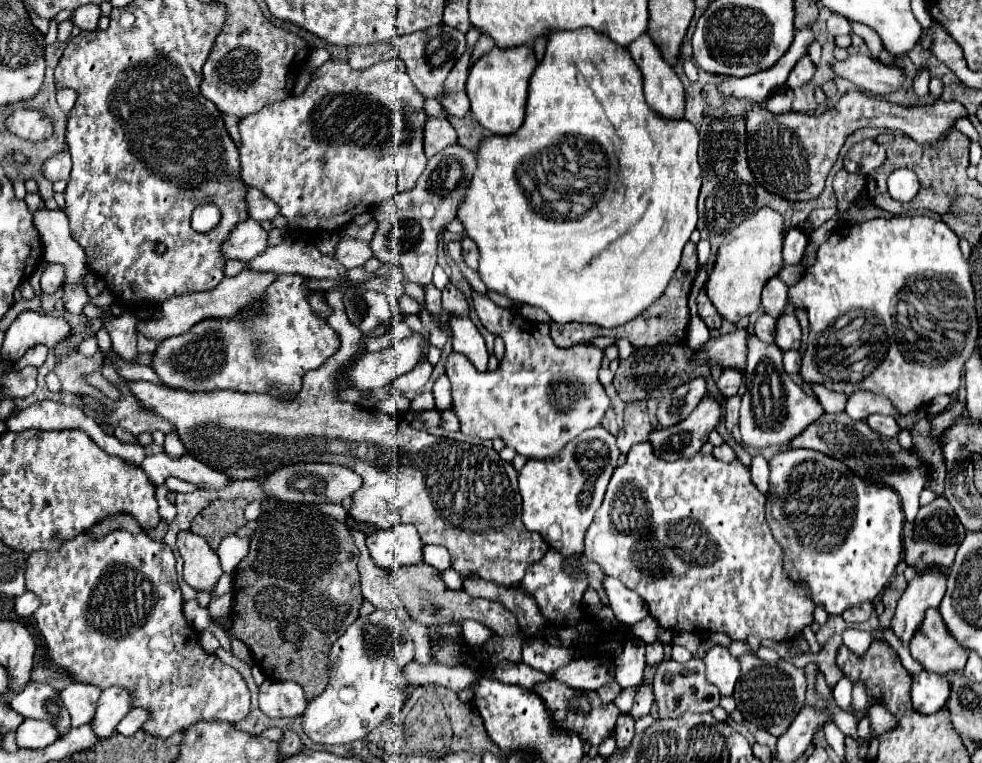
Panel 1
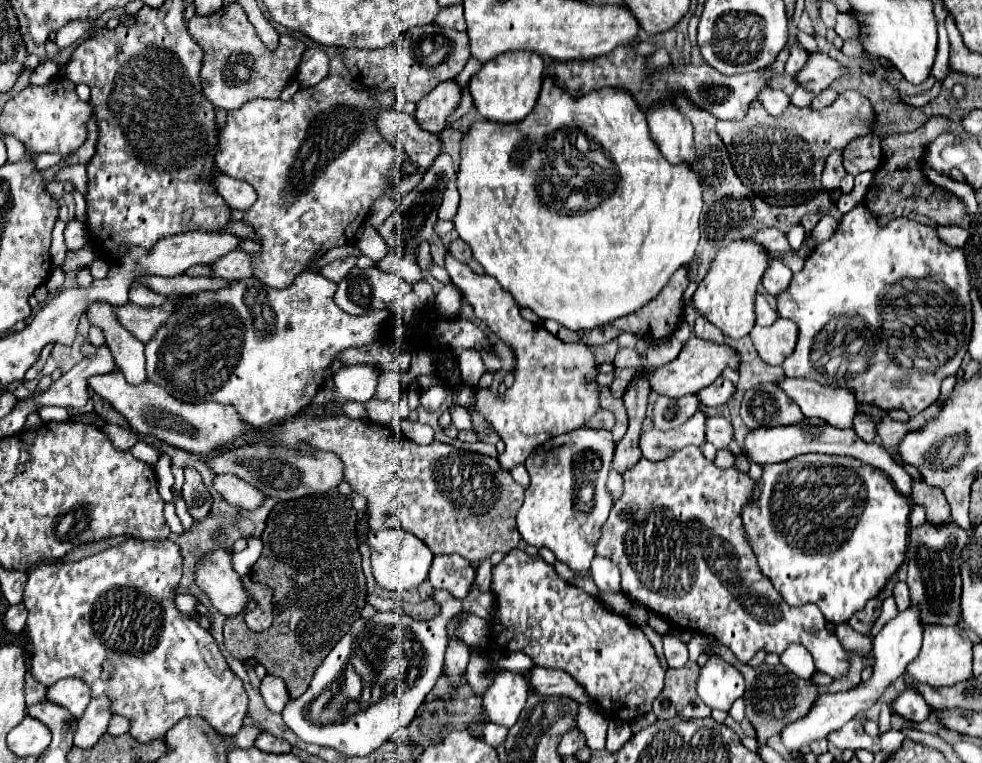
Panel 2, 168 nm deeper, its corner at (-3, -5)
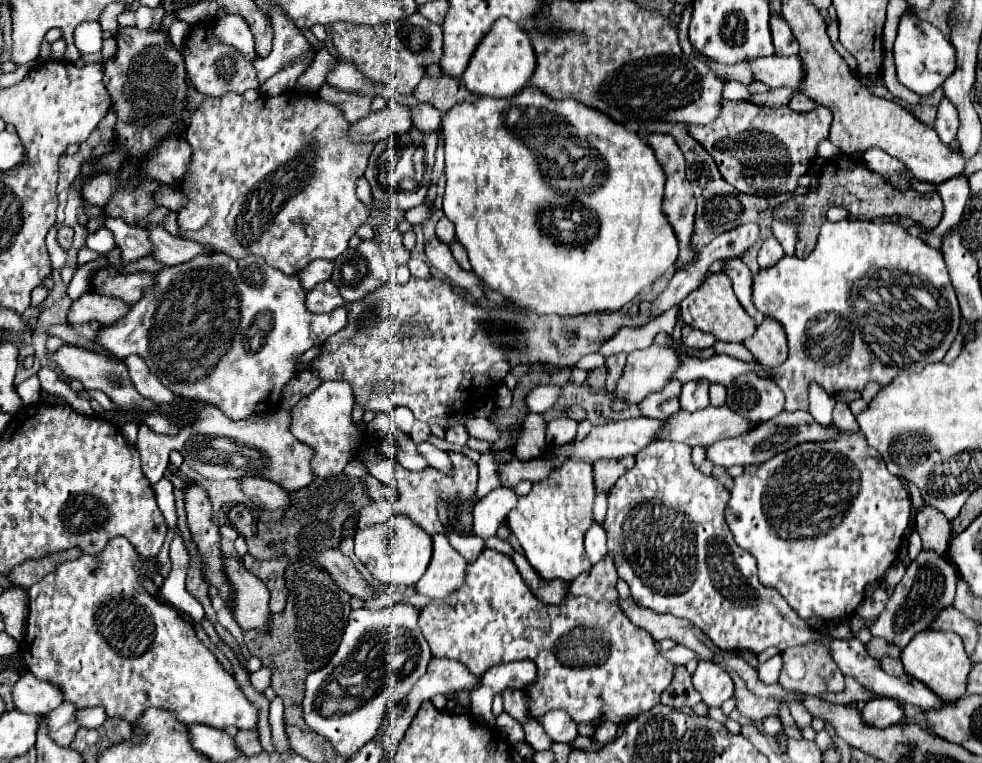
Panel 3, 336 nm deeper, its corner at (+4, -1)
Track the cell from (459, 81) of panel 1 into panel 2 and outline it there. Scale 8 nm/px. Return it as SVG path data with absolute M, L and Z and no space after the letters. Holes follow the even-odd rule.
M455 79L439 83L427 97L417 103L417 121L433 133L443 133L449 117L461 103L461 89Z

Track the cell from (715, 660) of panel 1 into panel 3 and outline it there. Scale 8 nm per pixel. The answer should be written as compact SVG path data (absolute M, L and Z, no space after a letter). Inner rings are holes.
M698 661L692 683L708 707L720 707L734 695L734 683L730 675L714 661Z

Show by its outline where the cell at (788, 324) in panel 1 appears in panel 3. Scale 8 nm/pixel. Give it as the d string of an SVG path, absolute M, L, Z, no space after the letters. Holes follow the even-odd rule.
M764 319L756 333L744 341L744 345L754 353L754 357L764 363L764 367L776 367L784 363L788 355L788 345L786 345L786 335L780 323L776 319Z

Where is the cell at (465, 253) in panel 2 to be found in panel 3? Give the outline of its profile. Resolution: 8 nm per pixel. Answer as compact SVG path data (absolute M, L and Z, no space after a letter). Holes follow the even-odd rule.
M442 217L442 219L436 223L436 235L438 235L440 241L444 241L446 245L450 245L452 239L454 239L454 223L452 223L450 219Z

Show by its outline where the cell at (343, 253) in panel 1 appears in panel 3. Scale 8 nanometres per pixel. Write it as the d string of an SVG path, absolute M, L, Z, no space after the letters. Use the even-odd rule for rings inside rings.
M316 259L316 261L308 263L308 267L304 267L304 271L300 271L298 281L300 281L302 289L310 291L310 289L314 289L318 283L330 279L332 269L334 269L334 267L332 267L332 261L328 261L328 259Z

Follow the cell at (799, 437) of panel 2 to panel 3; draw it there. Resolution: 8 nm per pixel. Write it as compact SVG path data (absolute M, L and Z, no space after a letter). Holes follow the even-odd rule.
M782 411L776 419L770 419L768 423L760 425L758 429L754 429L752 433L746 433L746 435L740 435L740 437L730 437L730 439L722 439L722 441L716 441L712 445L706 447L706 459L712 461L714 465L718 467L732 467L732 465L758 465L758 463L764 463L766 459L774 457L776 453L780 451L786 451L788 447L794 447L798 443L804 443L804 441L818 441L818 439L830 439L838 433L838 429L834 425L830 427L824 427L820 423L816 423L812 419L810 413L806 411L794 411L794 413L788 413L788 411Z

